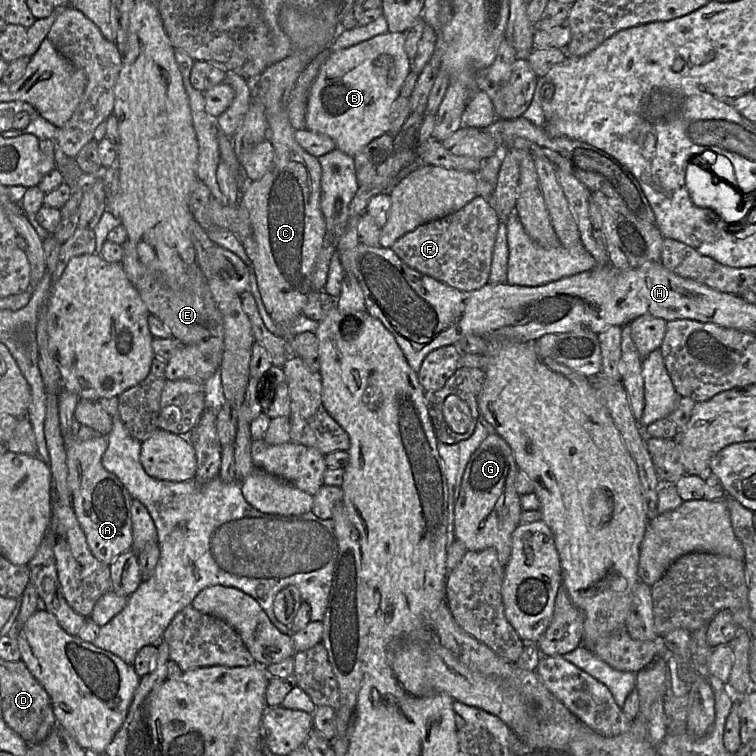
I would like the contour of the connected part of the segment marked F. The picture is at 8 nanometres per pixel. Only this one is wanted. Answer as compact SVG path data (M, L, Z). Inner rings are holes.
M477 195L460 210L404 234L390 249L412 269L460 291L473 291L488 283L498 225L492 205Z

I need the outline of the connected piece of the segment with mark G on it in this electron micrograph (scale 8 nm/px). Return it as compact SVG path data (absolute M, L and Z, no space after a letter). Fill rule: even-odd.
M496 432L488 434L479 447L471 455L461 480L459 495L453 512L455 539L459 540L467 551L482 551L493 548L497 552L500 564L505 567L511 554L511 535L521 523L523 509L520 496L515 490L515 476L518 468L513 452L507 442Z

